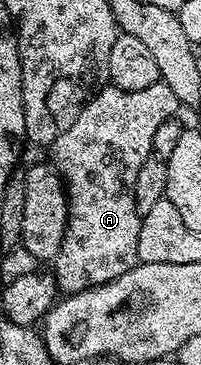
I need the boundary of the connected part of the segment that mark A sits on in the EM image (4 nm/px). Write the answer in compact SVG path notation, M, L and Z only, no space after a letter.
M162 82L145 86L145 90L106 87L88 99L87 105L77 114L73 126L58 136L49 149L50 163L62 176L63 186L67 189L67 229L61 250L57 250L53 261L55 286L63 294L84 292L105 282L113 282L113 278L121 278L125 270L139 263L137 234L141 234L141 217L133 194L137 170L141 170L148 156L152 155L154 148L151 147L155 144L159 127L181 108L177 94L173 94L173 90L169 90L169 86Z

